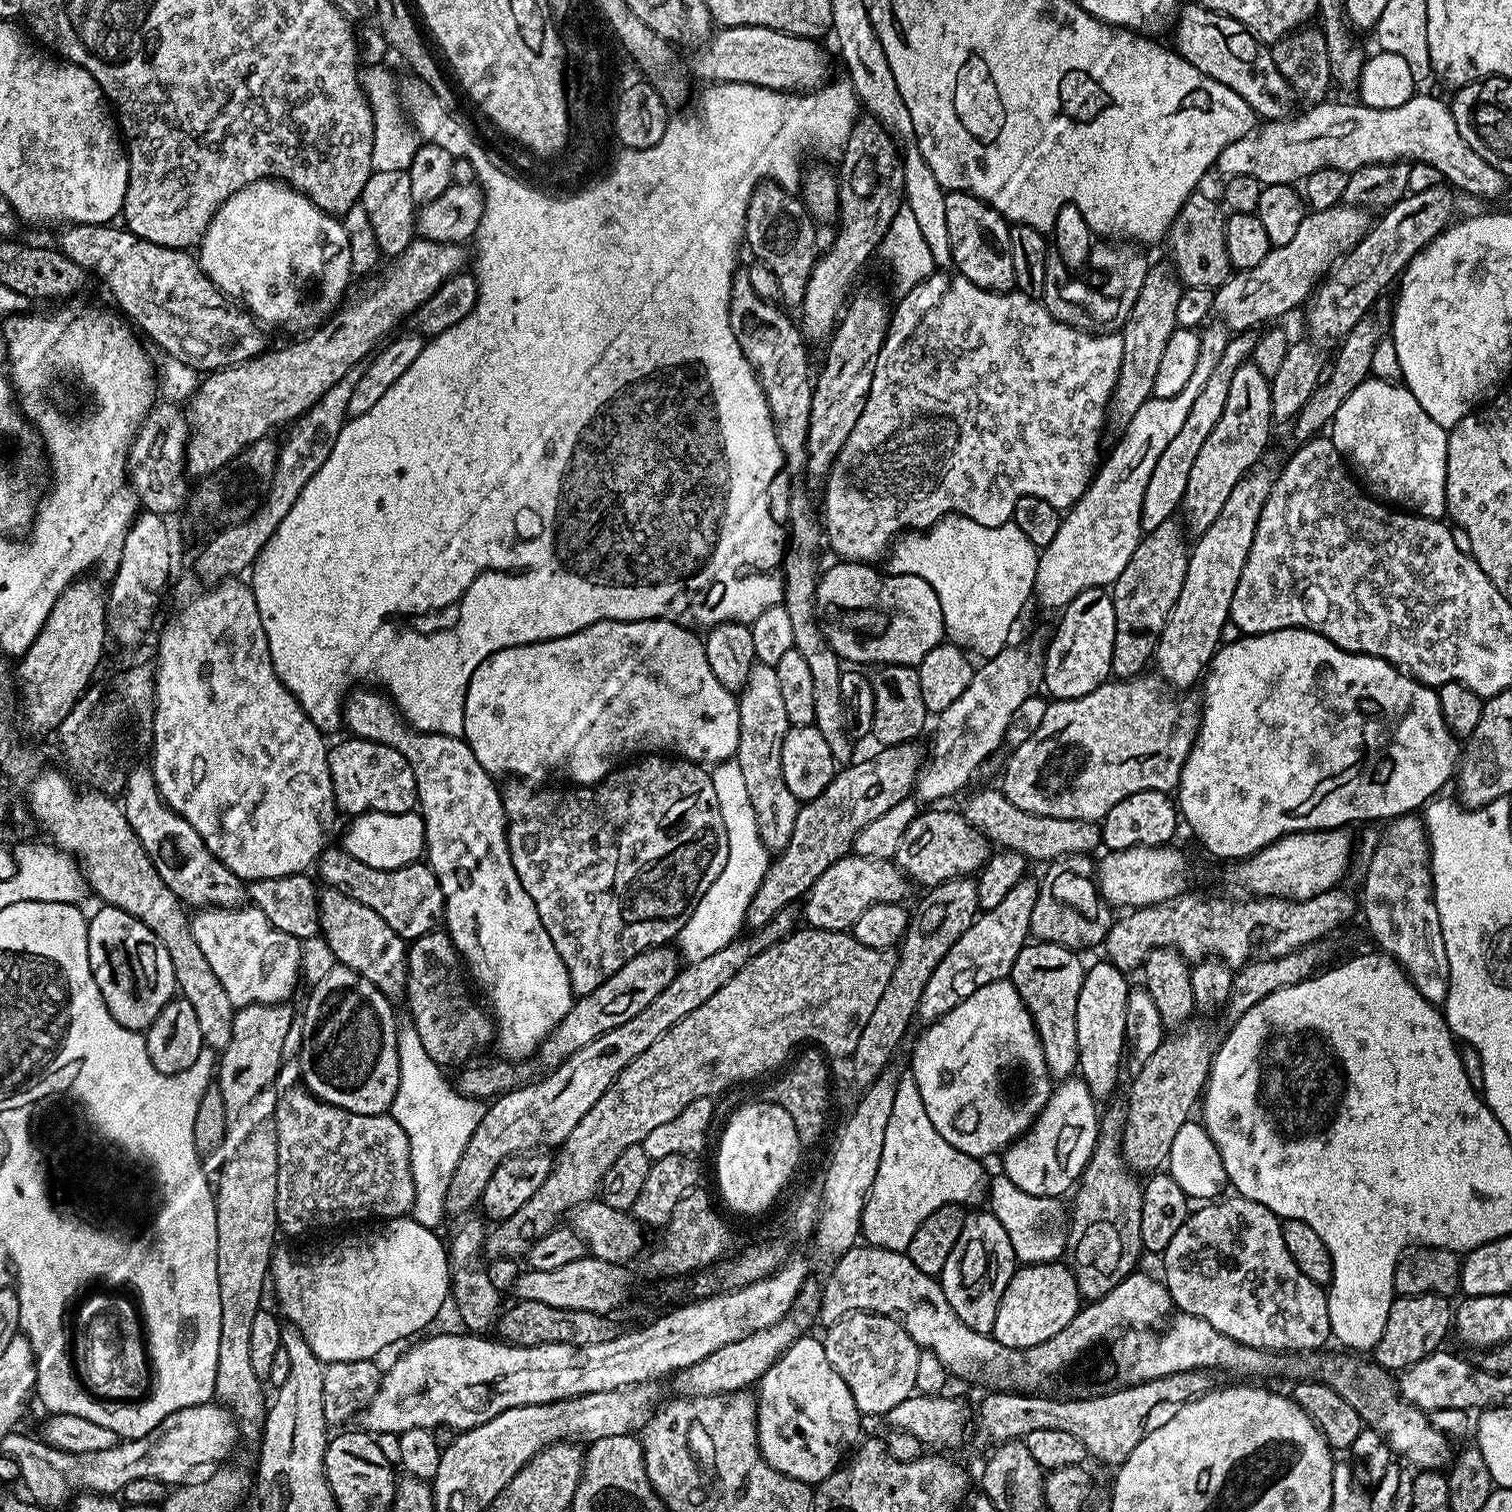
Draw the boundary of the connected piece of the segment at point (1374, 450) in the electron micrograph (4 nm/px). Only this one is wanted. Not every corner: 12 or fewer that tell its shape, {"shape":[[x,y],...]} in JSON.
{"shape":[[1364,380],[1330,439],[1373,497],[1445,519],[1448,432]]}

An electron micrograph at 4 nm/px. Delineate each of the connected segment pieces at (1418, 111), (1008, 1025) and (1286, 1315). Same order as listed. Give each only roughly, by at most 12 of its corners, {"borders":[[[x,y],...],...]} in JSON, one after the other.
{"borders":[[[1445,101],[1313,104],[1230,142],[1215,167],[1263,186],[1320,169],[1434,166],[1492,200],[1509,177]],[[1011,979],[927,1025],[910,1075],[962,1154],[1003,1153],[1054,1081]],[[1232,1194],[1162,1254],[1179,1311],[1263,1352],[1315,1352],[1328,1298],[1280,1217]]]}

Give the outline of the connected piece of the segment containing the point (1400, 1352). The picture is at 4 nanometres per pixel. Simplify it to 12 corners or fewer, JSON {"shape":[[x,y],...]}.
{"shape":[[1447,1296],[1393,1299],[1375,1363],[1403,1370],[1454,1324]]}

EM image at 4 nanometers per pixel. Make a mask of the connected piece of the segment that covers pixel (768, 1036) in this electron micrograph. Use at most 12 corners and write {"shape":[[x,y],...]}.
{"shape":[[807,926],[638,1054],[483,1255],[523,1257],[690,1102],[851,1057],[895,951]]}

